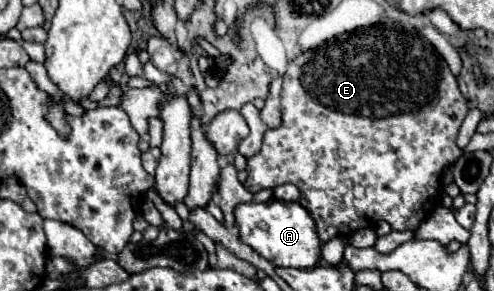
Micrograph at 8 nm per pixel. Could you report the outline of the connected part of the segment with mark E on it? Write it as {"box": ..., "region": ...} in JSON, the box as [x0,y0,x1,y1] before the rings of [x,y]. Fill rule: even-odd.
{"box":[244,22,468,242],"region":[[[386,22],[386,24],[374,24],[368,28],[354,30],[350,34],[340,34],[338,38],[320,44],[318,48],[306,50],[300,56],[296,56],[286,74],[284,74],[284,90],[282,90],[282,126],[276,130],[268,130],[264,134],[264,144],[258,154],[248,158],[248,180],[244,182],[244,188],[252,194],[264,190],[264,188],[276,188],[280,184],[294,184],[300,190],[300,204],[312,214],[318,236],[322,242],[338,236],[352,236],[354,232],[362,228],[376,228],[378,222],[386,220],[392,230],[414,230],[420,226],[420,222],[436,208],[442,204],[442,194],[444,194],[444,182],[440,182],[444,170],[454,164],[462,150],[456,146],[456,134],[458,128],[468,112],[468,100],[460,94],[458,82],[454,74],[450,72],[448,64],[444,58],[438,54],[438,50],[414,28],[404,28],[398,22]],[[358,186],[362,188],[362,194],[358,196]]]}

